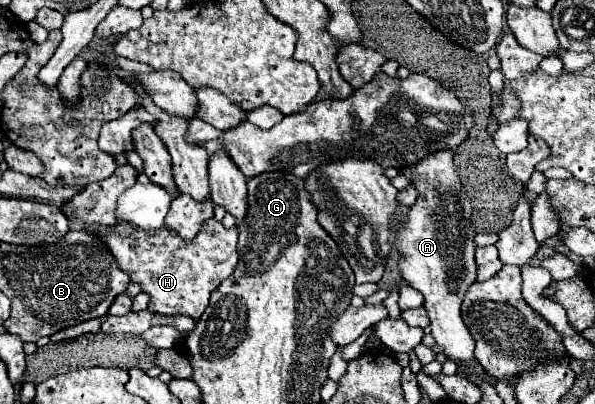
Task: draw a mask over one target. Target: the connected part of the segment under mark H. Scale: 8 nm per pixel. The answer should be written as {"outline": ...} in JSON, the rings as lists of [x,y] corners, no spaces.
{"outline":[[[208,219],[202,231],[192,241],[182,241],[168,229],[140,231],[128,223],[116,223],[116,227],[90,227],[108,245],[116,263],[126,271],[134,283],[142,285],[142,291],[150,295],[148,309],[160,315],[184,313],[194,321],[200,319],[210,303],[210,295],[222,279],[230,277],[238,263],[238,229],[226,229],[220,221]]]}

